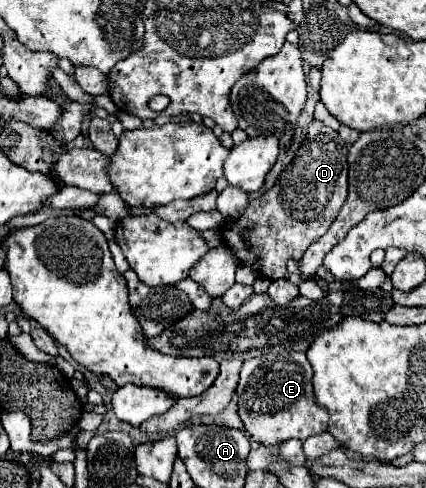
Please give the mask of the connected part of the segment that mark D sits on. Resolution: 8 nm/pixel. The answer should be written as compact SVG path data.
M312 121L308 135L292 163L282 171L280 179L264 195L250 201L242 217L232 227L222 227L224 241L236 251L236 257L268 279L282 279L286 275L286 261L300 259L302 253L320 239L348 195L348 145L330 127Z

